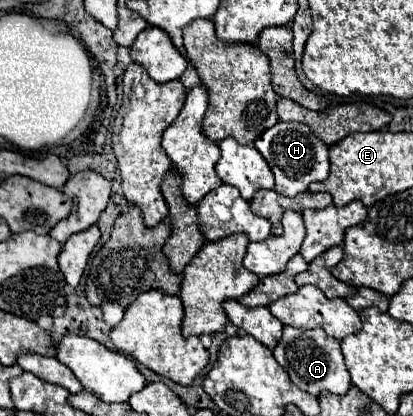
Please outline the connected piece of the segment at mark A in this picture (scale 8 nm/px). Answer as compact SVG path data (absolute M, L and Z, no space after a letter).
M284 327L284 335L274 347L276 361L284 367L284 371L290 375L290 379L306 393L318 397L322 391L330 393L348 393L352 387L352 379L348 373L348 367L344 363L344 355L340 349L340 341L326 335L322 329L314 331L302 331L294 327Z

